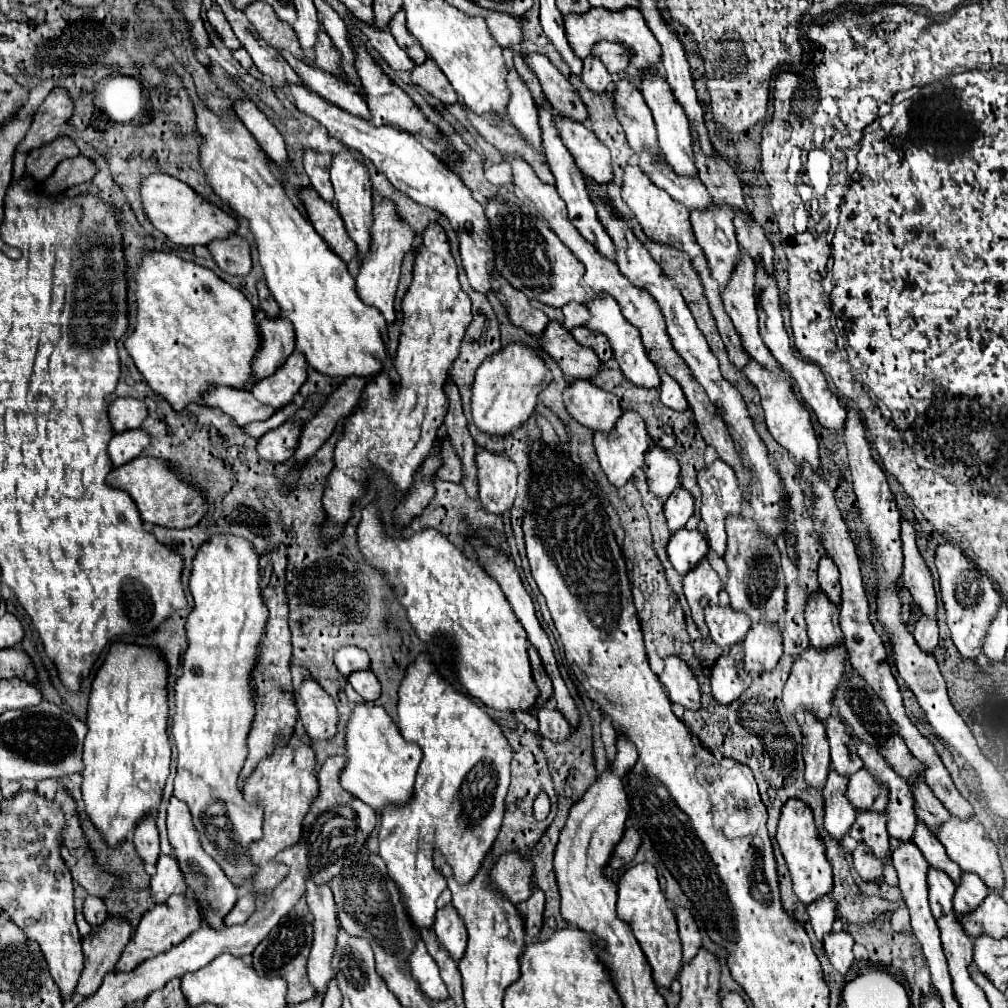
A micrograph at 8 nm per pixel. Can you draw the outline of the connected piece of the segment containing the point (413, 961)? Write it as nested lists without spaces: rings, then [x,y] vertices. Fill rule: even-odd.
[[[422,937],[416,939],[416,947],[412,951],[412,955],[408,957],[408,969],[410,975],[414,977],[414,981],[418,983],[420,991],[430,997],[430,999],[448,999],[448,989],[444,985],[444,981],[440,979],[440,969],[436,965],[436,961],[432,959],[432,955],[428,953]]]

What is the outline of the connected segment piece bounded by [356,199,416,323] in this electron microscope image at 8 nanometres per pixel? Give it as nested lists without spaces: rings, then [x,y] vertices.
[[[382,199],[382,203],[374,203],[374,223],[372,223],[372,243],[368,255],[360,263],[360,273],[356,277],[356,293],[358,297],[384,315],[386,323],[392,323],[396,319],[394,315],[394,295],[400,279],[400,263],[408,249],[412,249],[416,243],[414,231],[400,221],[390,201]]]

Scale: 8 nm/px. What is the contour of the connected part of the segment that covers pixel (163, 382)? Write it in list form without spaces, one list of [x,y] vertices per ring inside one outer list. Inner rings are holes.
[[[144,249],[140,251],[140,263],[138,263],[138,269],[136,269],[136,275],[134,275],[134,283],[136,283],[136,329],[132,331],[132,339],[126,339],[124,341],[124,347],[126,351],[130,353],[130,357],[134,359],[138,371],[144,375],[146,383],[158,393],[162,395],[164,399],[170,401],[170,405],[176,409],[176,411],[182,411],[186,403],[202,403],[202,393],[208,389],[208,387],[218,387],[218,385],[228,385],[228,387],[238,387],[238,389],[244,389],[248,383],[250,383],[250,359],[254,357],[254,351],[258,349],[258,331],[254,327],[254,309],[252,309],[252,303],[234,287],[230,287],[226,281],[222,281],[220,277],[216,277],[210,269],[206,267],[200,267],[196,265],[194,261],[184,261],[182,257],[174,255],[174,253],[166,253],[166,251],[150,251],[150,249]]]

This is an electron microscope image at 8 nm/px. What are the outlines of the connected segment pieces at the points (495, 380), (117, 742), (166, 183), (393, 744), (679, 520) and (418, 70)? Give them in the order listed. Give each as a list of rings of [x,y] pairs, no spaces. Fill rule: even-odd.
[[[512,343],[500,349],[490,359],[486,359],[476,371],[470,403],[474,425],[478,427],[478,431],[484,431],[488,435],[510,435],[512,429],[520,427],[532,415],[538,403],[538,393],[550,383],[550,379],[552,375],[548,367],[532,347]]]
[[[114,643],[92,683],[86,715],[88,733],[82,753],[82,799],[88,821],[112,849],[118,849],[138,825],[134,847],[148,865],[156,865],[160,847],[154,819],[144,817],[158,815],[162,789],[170,773],[166,677],[166,663],[156,651]]]
[[[152,173],[148,177],[142,177],[140,197],[142,197],[142,209],[150,219],[150,223],[176,245],[186,245],[186,247],[206,245],[214,239],[226,239],[230,233],[236,231],[234,217],[230,217],[210,201],[202,199],[192,187],[170,175]]]
[[[366,701],[350,705],[350,719],[346,723],[346,767],[340,773],[340,783],[346,791],[372,809],[408,803],[420,759],[422,751],[402,739],[394,719],[382,707]]]
[[[678,487],[678,491],[674,491],[674,495],[666,499],[664,513],[666,513],[668,531],[670,535],[674,535],[676,531],[684,529],[688,519],[694,515],[694,499],[690,499],[690,495],[686,495],[682,487]]]
[[[426,59],[422,65],[414,67],[410,71],[410,79],[414,85],[422,87],[424,91],[440,99],[444,105],[452,105],[458,101],[458,95],[452,91],[450,81],[446,79],[446,75],[438,69],[438,65],[432,59]]]

